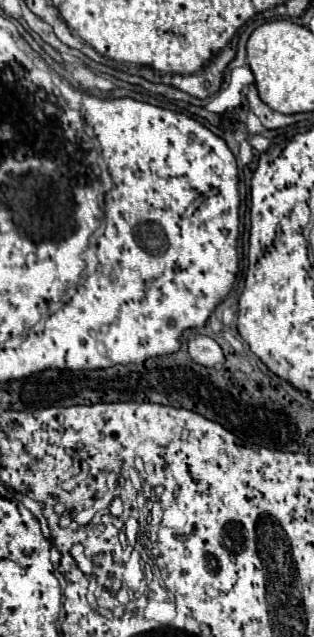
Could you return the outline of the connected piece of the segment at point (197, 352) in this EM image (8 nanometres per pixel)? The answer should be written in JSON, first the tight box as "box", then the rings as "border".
{"box":[188,335,224,367],"border":[[[196,335],[188,339],[188,355],[192,361],[204,367],[214,367],[218,363],[224,363],[224,355],[220,345],[206,335]]]}

